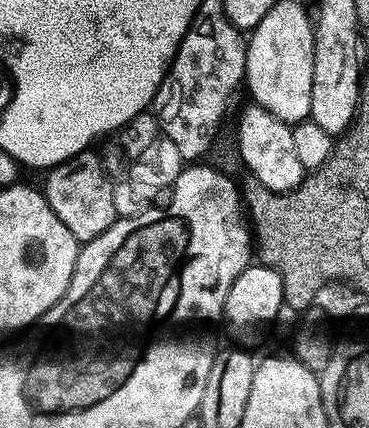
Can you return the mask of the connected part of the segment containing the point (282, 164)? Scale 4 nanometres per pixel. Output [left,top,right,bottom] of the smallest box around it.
[237,102,307,191]

